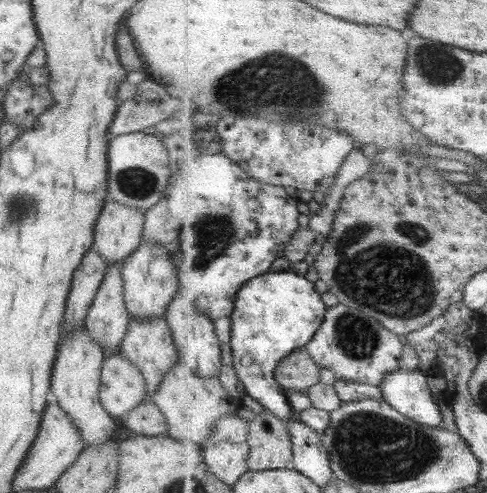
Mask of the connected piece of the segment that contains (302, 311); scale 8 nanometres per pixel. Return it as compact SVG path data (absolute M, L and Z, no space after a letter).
M291 270L269 271L242 286L230 317L233 366L245 391L258 400L281 421L289 423L294 417L287 391L275 379L278 364L298 350L304 350L322 327L328 312L315 284Z

